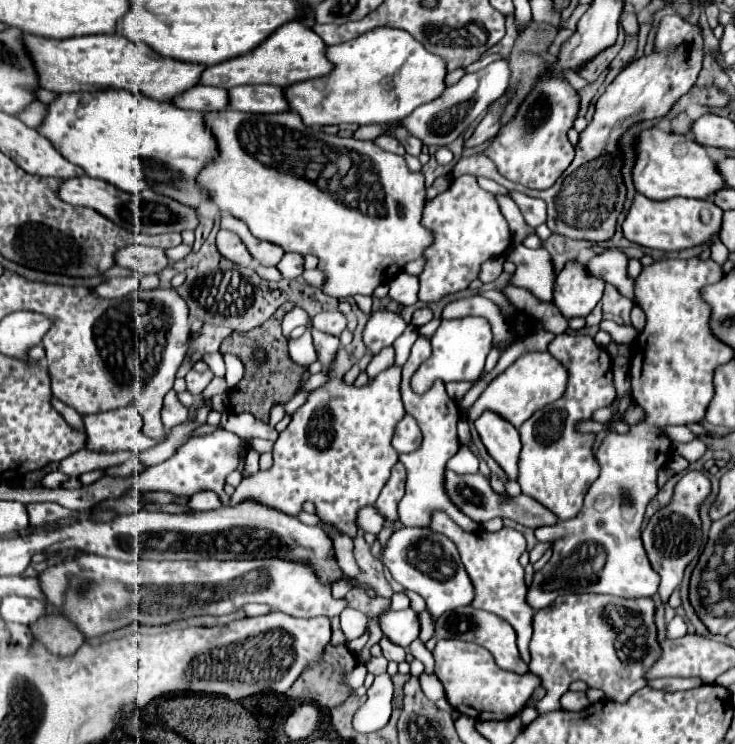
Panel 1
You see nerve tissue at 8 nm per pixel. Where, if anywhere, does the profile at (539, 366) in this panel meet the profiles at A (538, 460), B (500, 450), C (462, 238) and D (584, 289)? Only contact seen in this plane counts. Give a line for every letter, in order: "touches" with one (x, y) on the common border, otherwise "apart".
A: touches (559, 397)
B: touches (499, 414)
C: apart
D: apart

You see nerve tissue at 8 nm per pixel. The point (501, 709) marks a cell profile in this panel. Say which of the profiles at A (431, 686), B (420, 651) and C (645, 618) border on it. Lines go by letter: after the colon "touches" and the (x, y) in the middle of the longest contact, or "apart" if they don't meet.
A: touches (440, 683)
B: touches (433, 662)
C: touches (536, 675)

